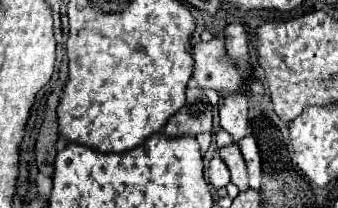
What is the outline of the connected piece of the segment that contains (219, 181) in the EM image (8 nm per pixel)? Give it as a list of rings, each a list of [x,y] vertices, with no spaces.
[[[215,156],[211,160],[211,164],[209,164],[209,180],[211,180],[211,184],[215,188],[223,188],[223,186],[227,186],[231,182],[229,180],[229,170],[227,170],[225,162],[219,156]]]

